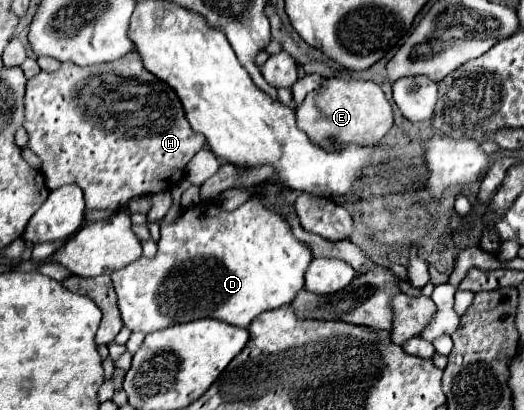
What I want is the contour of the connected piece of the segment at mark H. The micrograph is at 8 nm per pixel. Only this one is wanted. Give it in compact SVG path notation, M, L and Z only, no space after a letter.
M129 52L107 64L77 66L65 62L57 72L39 72L27 82L25 114L23 126L29 134L29 148L43 160L41 172L45 174L49 190L61 184L77 184L85 192L87 208L119 210L137 196L173 188L185 176L181 168L185 168L205 144L205 136L193 132L189 126L173 88L147 72L137 52Z

